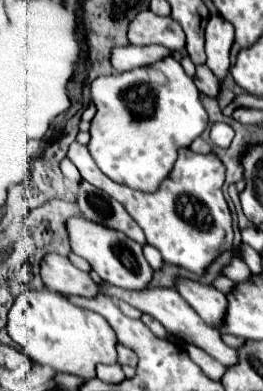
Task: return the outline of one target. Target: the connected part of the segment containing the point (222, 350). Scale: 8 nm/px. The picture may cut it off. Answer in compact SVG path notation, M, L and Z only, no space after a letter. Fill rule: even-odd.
M105 284L105 286L101 288L101 292L103 292L103 294L109 294L109 296L115 296L115 298L119 298L119 300L125 300L125 302L129 302L131 306L139 308L143 314L153 316L155 320L159 320L159 322L165 326L165 330L167 330L171 336L177 336L177 338L179 338L181 342L185 342L185 344L195 344L195 346L199 346L199 348L205 350L209 356L213 356L215 360L219 360L225 368L231 368L231 366L237 364L237 350L229 348L229 346L221 340L221 332L215 330L215 328L211 328L211 326L207 326L207 324L193 312L193 308L179 296L177 290L173 290L173 288L153 288L153 290L151 290L151 288L145 288L145 290L137 292L137 294L133 294L133 292L127 292L127 290L115 290L113 286Z

